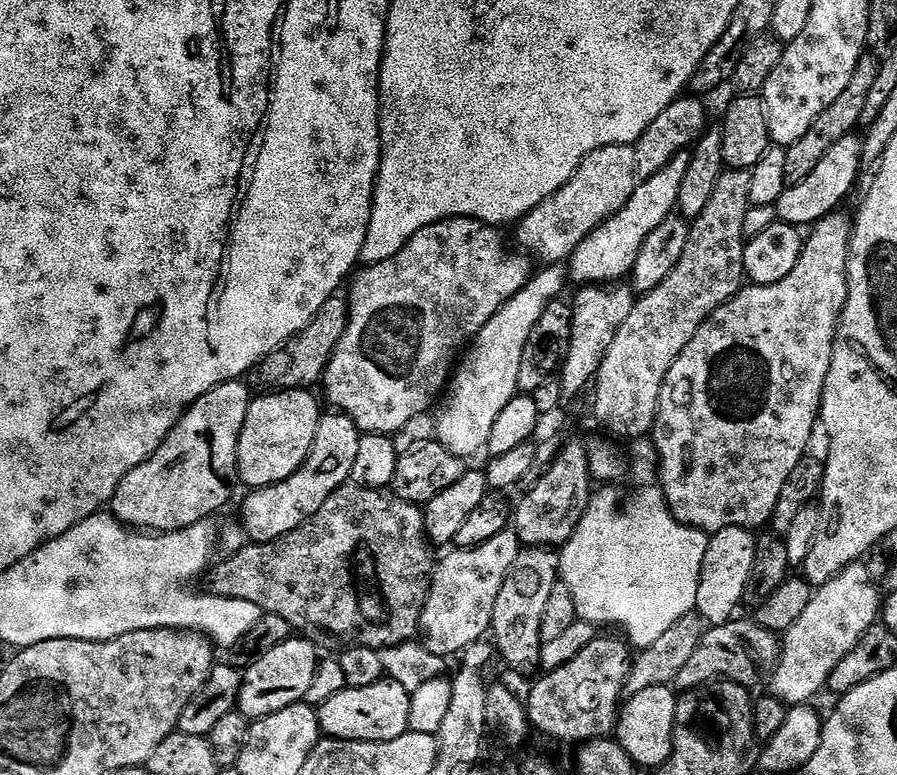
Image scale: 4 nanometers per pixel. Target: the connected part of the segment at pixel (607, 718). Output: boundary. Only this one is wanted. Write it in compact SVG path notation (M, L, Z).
M603 636L591 640L566 666L544 672L533 686L532 693L526 696L526 707L529 725L535 731L537 728L542 735L571 746L613 735L634 652L623 639Z

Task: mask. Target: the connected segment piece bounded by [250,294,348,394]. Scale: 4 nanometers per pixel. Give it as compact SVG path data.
M343 295L331 296L314 314L314 318L296 336L291 336L278 350L274 350L266 358L262 358L256 363L255 368L250 373L250 384L253 389L261 393L285 392L302 388L312 390L323 381L324 371L328 368L330 358L342 342L342 334L346 334L348 325L348 301Z

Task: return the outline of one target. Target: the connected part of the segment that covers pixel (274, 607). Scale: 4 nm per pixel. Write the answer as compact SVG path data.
M349 482L330 494L322 510L298 530L270 542L245 545L221 564L211 565L206 576L211 595L254 602L261 613L286 618L293 630L313 642L333 640L339 646L357 644L383 650L417 639L434 571L421 505L406 502L390 490L360 488Z

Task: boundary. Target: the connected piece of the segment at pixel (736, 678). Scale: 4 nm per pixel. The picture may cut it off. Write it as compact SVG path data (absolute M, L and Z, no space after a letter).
M733 618L727 624L709 627L700 645L687 660L686 666L682 666L679 671L678 678L674 681L675 687L691 690L703 688L705 684L718 680L732 680L735 684L745 686L760 684L763 680L765 683L776 669L776 661L780 659L780 645L777 633L767 632L752 618Z

